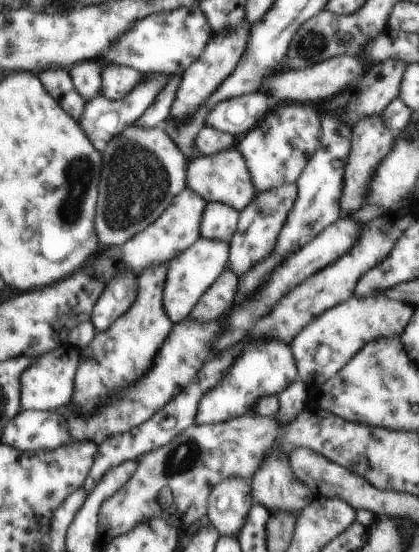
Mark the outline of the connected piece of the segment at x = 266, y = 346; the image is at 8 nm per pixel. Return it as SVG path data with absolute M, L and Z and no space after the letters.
M278 340L251 342L243 350L242 355L237 357L221 383L201 397L195 423L215 424L252 414L257 400L268 396L278 397L297 378L297 365L290 346Z

